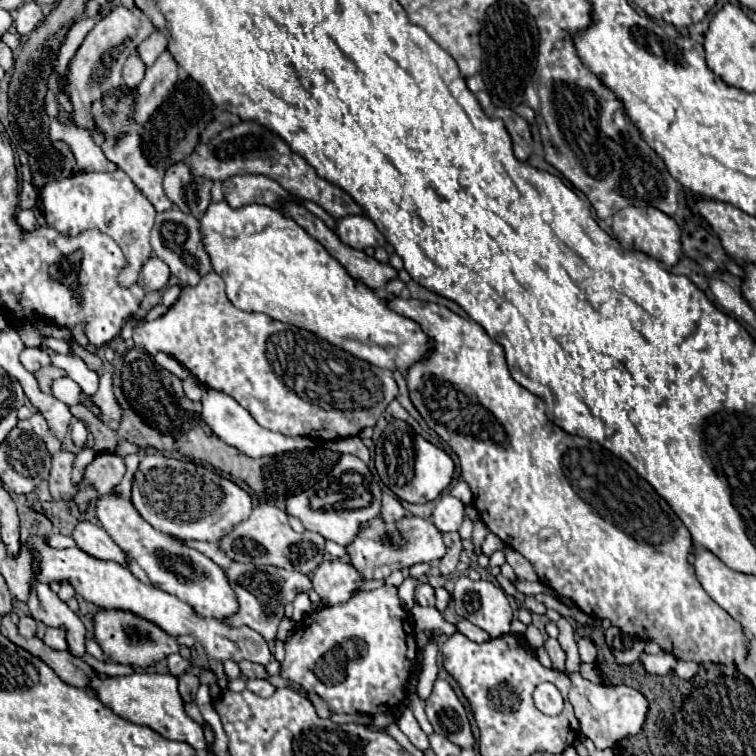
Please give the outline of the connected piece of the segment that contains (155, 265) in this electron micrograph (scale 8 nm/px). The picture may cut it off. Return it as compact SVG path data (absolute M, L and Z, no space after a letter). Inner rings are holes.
M151 257L141 269L145 291L159 291L159 289L163 289L167 285L167 281L169 281L169 275L171 275L169 267L161 259Z

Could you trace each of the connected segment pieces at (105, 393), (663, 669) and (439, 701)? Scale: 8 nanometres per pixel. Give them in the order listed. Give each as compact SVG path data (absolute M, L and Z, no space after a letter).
M111 371L103 373L103 377L99 381L99 389L97 389L95 397L93 397L93 403L99 405L103 419L107 419L107 421L111 421L111 419L113 421L121 421L123 411L121 411L115 395L111 391Z
M643 653L639 657L639 661L643 663L643 667L649 671L649 673L655 673L655 675L667 675L673 667L675 667L675 657L671 653L657 653L657 655L647 655Z
M435 681L431 697L425 701L425 713L437 733L445 735L461 749L473 747L473 735L467 713L447 681Z

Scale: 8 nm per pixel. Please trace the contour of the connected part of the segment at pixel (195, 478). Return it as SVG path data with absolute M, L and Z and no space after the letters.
M165 455L141 457L139 469L133 475L131 501L137 513L157 531L195 541L217 541L229 527L251 515L251 497L237 483L189 459Z

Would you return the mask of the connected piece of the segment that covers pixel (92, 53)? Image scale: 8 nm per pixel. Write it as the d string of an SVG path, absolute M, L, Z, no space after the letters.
M117 5L107 17L103 17L89 31L77 55L73 57L73 63L69 65L69 75L67 75L67 91L71 95L71 101L75 107L73 117L79 127L85 127L85 129L93 127L93 119L89 119L91 101L99 99L107 91L113 91L121 85L121 69L125 59L137 51L137 47L153 33L153 29L155 27L151 19L139 7Z

